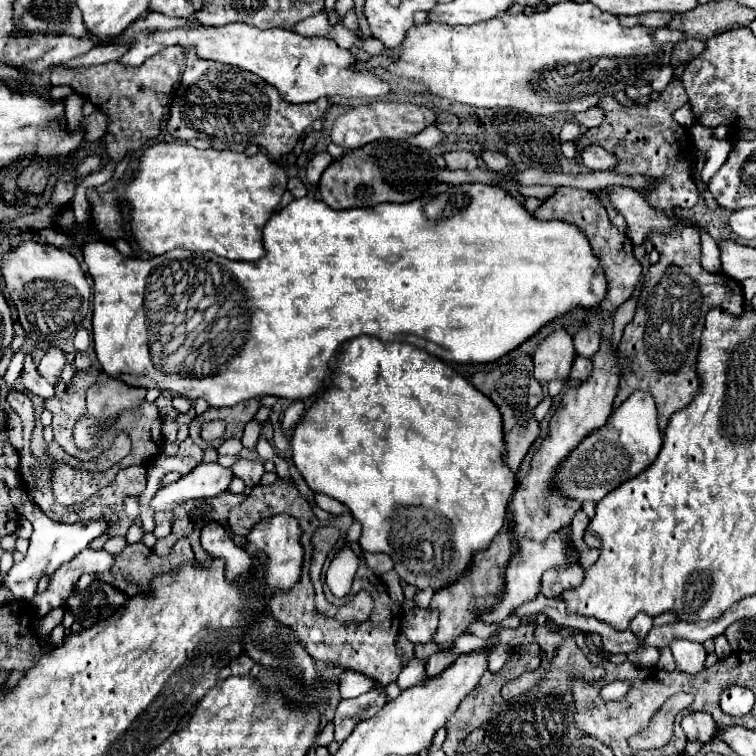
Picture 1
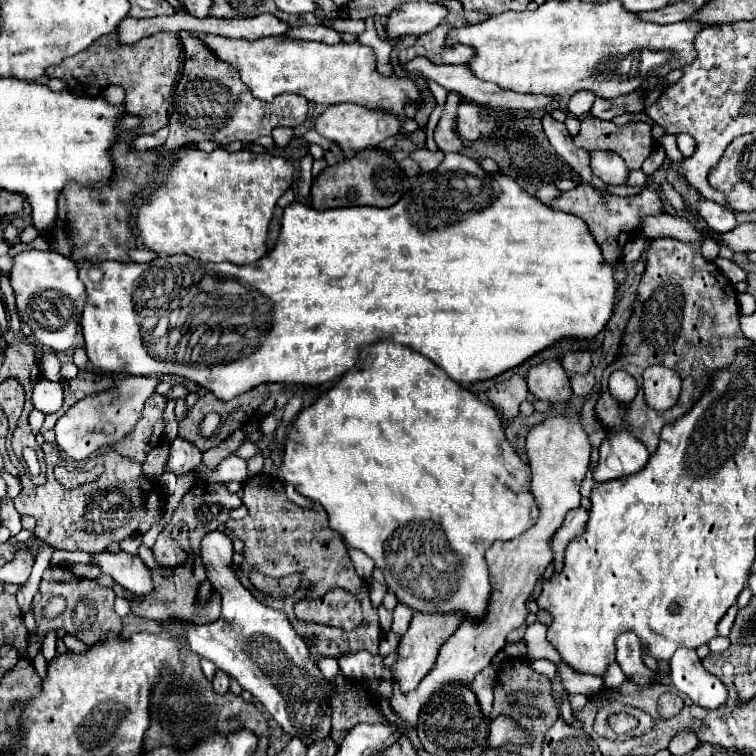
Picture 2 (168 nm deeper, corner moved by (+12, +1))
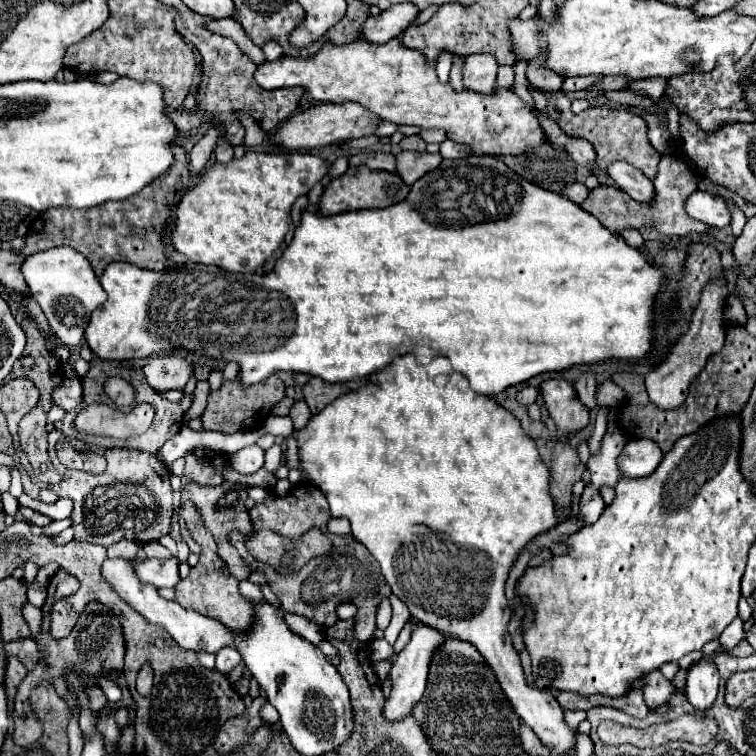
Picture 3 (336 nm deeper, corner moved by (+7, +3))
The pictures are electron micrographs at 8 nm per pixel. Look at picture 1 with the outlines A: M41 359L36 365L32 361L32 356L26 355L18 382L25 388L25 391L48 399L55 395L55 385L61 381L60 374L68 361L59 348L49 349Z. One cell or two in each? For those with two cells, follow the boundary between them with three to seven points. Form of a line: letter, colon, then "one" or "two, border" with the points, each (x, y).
A: two, border (37, 365), (36, 370), (54, 385)

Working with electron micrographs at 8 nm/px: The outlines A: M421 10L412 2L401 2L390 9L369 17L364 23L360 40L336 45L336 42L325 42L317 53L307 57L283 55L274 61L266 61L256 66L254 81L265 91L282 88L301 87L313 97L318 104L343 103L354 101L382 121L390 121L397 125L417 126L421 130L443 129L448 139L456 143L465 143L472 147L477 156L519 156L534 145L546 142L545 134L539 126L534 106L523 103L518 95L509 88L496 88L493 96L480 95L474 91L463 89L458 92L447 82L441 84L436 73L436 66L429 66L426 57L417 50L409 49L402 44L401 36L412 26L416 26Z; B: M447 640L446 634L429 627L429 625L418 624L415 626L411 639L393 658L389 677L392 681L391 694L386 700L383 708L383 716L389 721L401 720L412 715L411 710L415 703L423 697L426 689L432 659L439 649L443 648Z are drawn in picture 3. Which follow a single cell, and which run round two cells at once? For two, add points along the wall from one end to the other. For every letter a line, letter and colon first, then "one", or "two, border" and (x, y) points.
A: two, border (400, 38), (391, 38), (382, 43), (360, 39)
B: one

